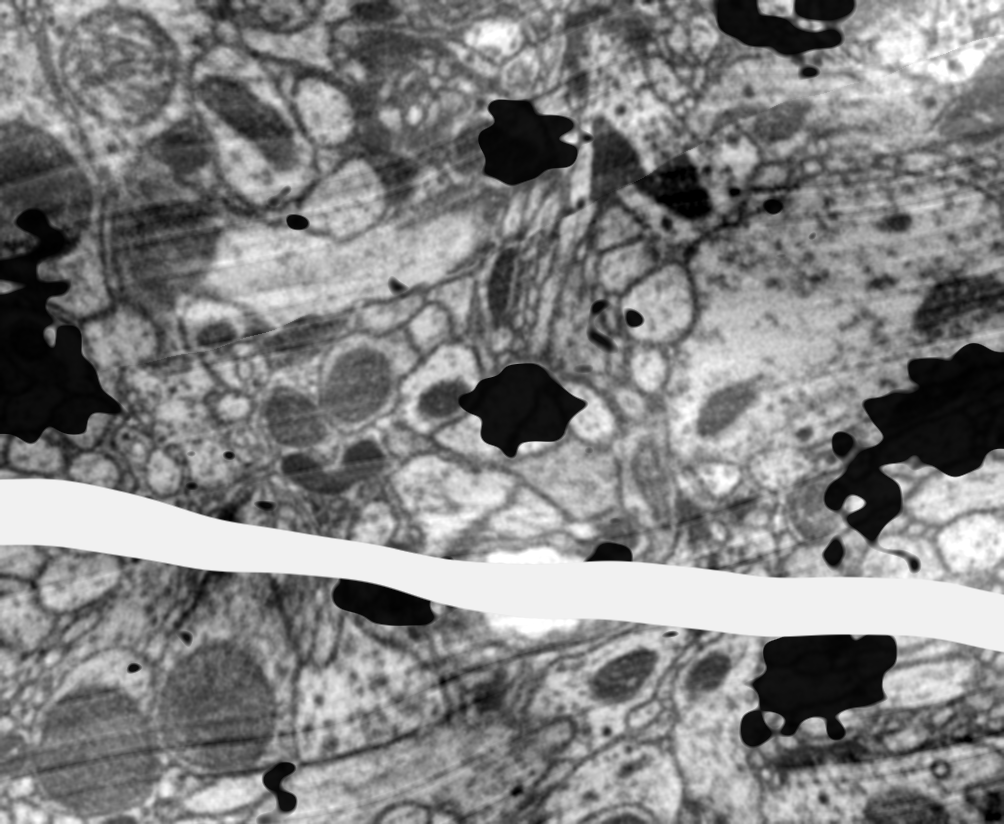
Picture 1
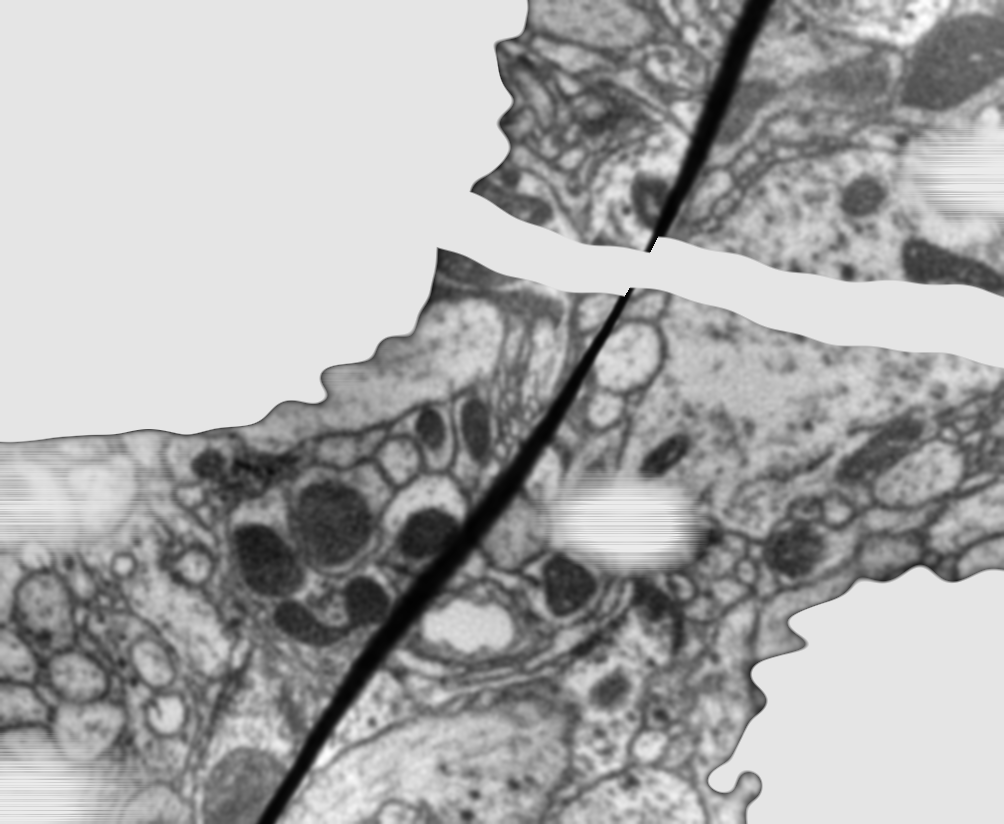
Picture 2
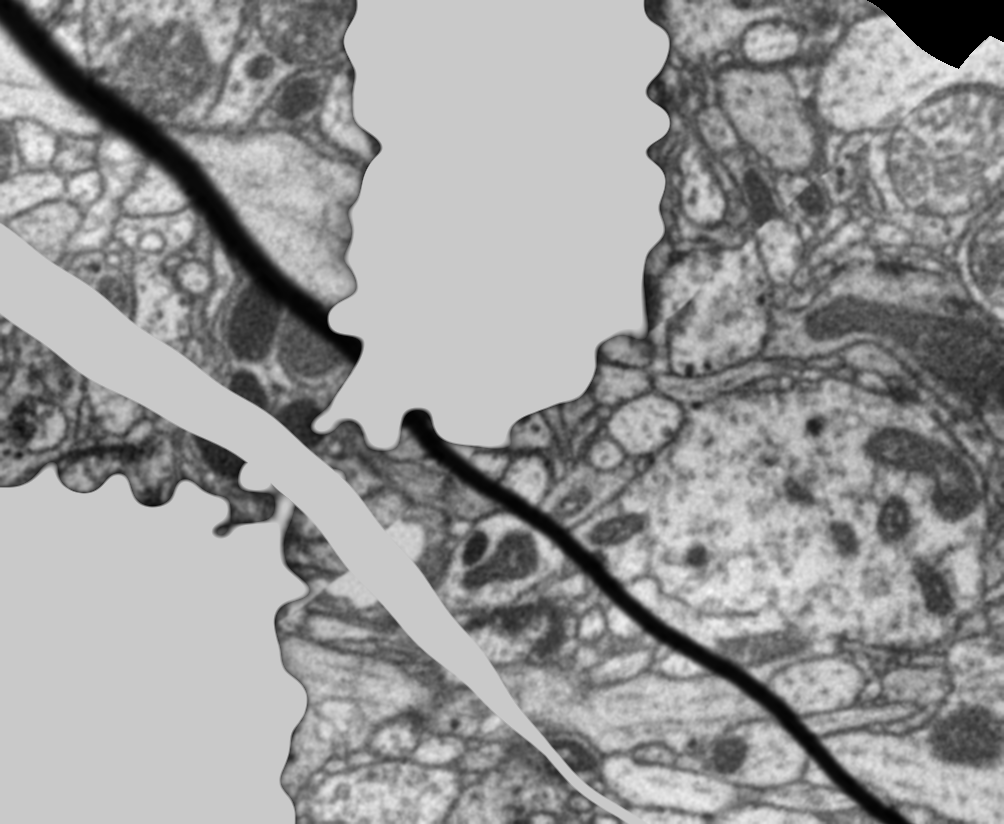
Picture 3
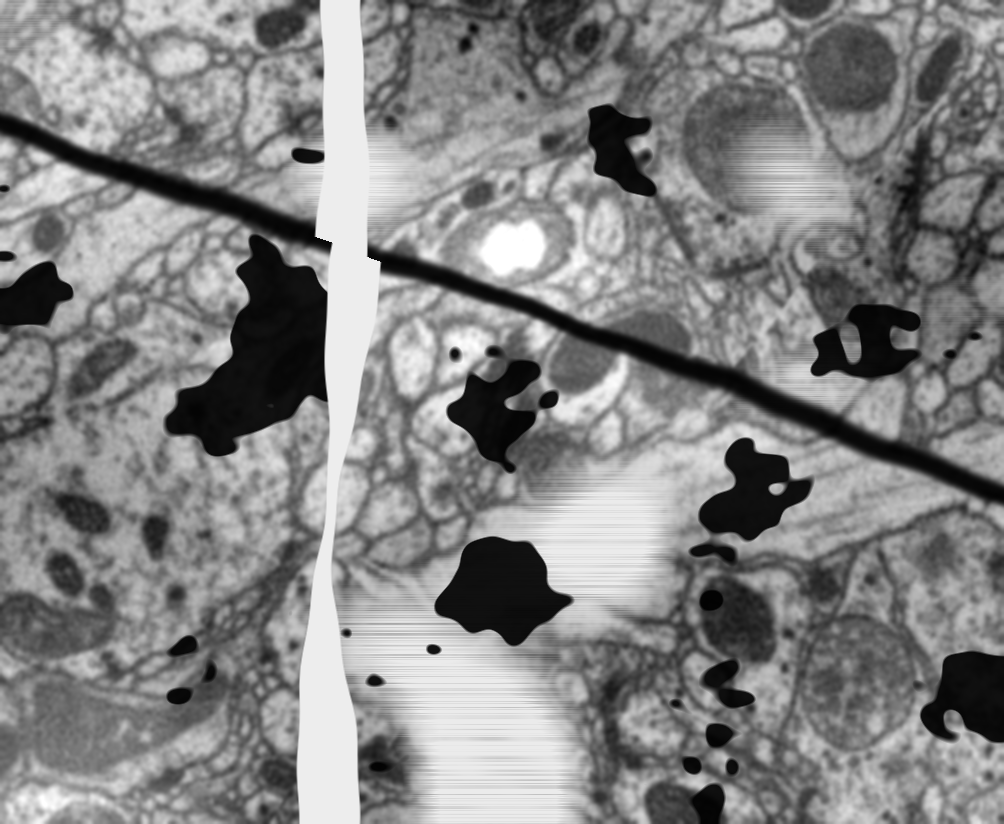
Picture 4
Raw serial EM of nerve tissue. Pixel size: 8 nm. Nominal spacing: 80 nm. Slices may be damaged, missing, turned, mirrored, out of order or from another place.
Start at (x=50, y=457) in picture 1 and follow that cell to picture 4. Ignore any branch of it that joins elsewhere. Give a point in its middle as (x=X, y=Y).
(x=1000, y=284)

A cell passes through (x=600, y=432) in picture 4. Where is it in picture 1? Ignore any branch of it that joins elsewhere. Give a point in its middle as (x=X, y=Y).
(x=429, y=328)

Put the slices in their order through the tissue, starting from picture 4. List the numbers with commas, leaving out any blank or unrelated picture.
4, 3, 2, 1

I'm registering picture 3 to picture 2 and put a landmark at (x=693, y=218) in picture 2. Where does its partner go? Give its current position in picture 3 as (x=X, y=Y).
(x=744, y=379)

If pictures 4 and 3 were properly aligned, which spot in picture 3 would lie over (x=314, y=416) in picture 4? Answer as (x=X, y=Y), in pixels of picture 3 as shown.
(x=603, y=485)

